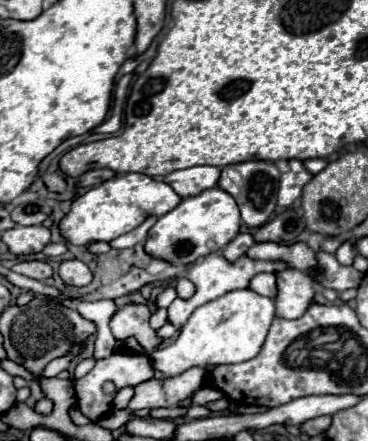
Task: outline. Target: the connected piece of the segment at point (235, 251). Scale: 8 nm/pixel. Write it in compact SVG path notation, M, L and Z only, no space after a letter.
M239 233L233 241L229 241L229 243L225 245L223 257L225 257L227 261L235 261L235 259L239 259L241 255L245 255L245 251L247 251L253 243L255 243L253 235L249 235L249 233Z

